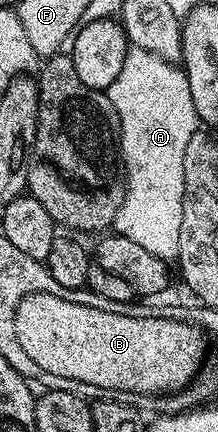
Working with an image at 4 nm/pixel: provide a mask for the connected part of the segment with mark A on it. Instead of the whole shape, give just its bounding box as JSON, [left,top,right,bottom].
[113,48,200,263]

